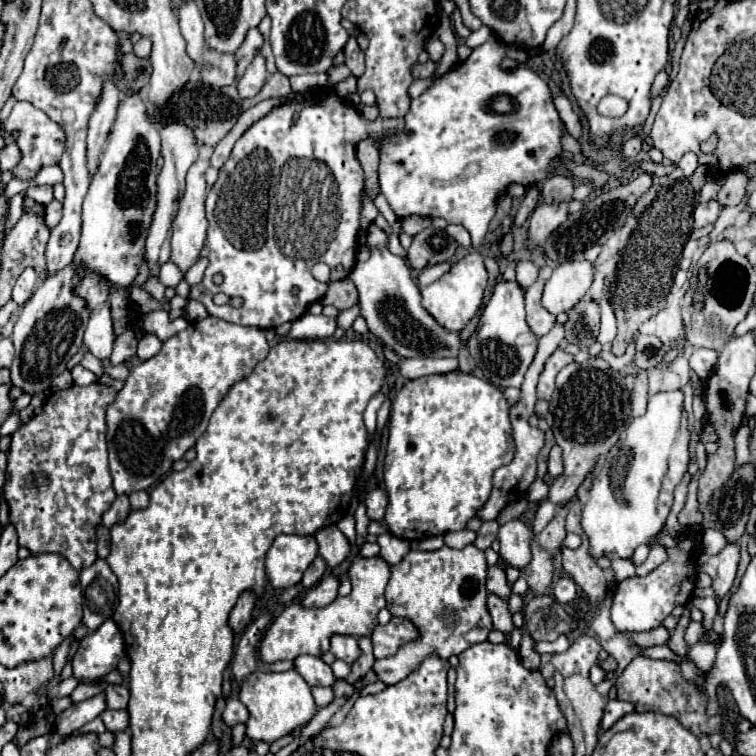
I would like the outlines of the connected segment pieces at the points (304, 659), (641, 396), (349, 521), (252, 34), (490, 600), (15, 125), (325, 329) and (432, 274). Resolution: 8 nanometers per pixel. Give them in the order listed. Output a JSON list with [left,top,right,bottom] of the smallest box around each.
[[295,655,335,687],[633,371,647,417],[336,514,356,545],[235,31,265,79],[487,595,515,633],[3,103,65,181],[289,313,335,339],[419,261,451,285]]

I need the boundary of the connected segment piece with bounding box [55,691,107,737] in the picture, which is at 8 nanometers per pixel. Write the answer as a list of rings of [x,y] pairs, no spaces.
[[[97,693],[91,699],[85,699],[81,703],[73,703],[69,709],[65,709],[57,721],[55,721],[55,733],[65,737],[71,735],[73,731],[81,729],[85,723],[93,721],[95,717],[99,717],[103,711],[107,709],[105,705],[105,693]]]

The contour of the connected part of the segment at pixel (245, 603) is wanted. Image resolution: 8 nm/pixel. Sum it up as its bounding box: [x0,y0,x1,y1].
[229,591,255,635]

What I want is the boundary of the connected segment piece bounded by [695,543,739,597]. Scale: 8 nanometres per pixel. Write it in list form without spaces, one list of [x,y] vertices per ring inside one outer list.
[[[727,543],[719,555],[699,555],[695,567],[705,571],[713,579],[713,589],[719,597],[725,597],[731,589],[739,565],[739,545]]]

